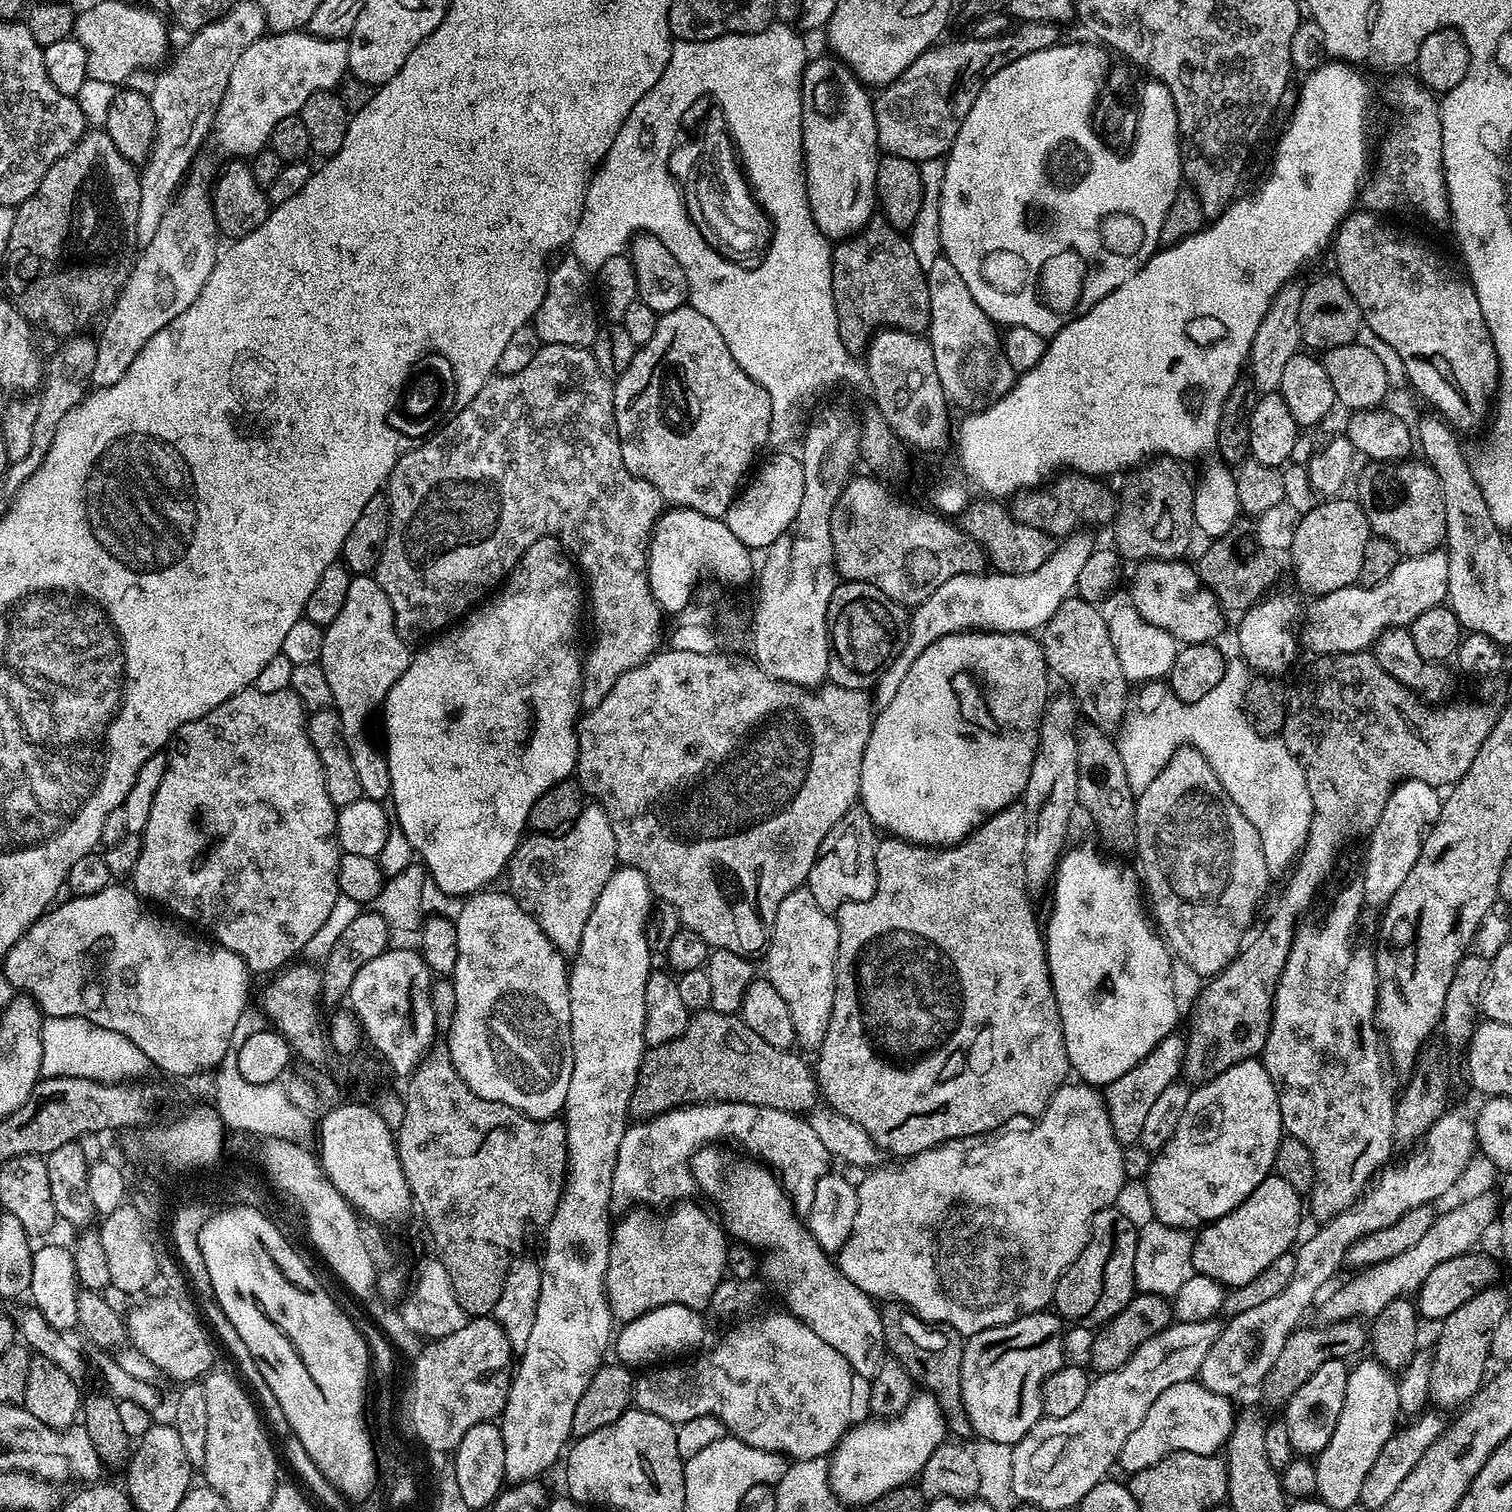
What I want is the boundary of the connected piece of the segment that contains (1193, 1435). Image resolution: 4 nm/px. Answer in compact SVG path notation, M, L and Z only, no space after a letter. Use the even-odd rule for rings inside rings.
M1195 1379L1170 1386L1150 1406L1138 1430L1127 1438L1118 1459L1119 1467L1124 1467L1125 1473L1131 1474L1146 1470L1154 1466L1154 1462L1162 1462L1162 1458L1175 1452L1207 1456L1219 1453L1227 1445L1228 1435L1232 1433L1232 1403L1229 1397L1219 1396Z

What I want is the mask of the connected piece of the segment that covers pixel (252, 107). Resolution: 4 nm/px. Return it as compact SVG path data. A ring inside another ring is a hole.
M304 30L261 36L253 44L246 46L246 50L242 50L242 58L238 58L234 71L230 74L226 94L212 121L211 143L216 143L217 150L225 152L228 158L255 156L271 141L274 126L278 126L282 118L297 115L306 98L310 98L315 92L335 89L345 79L347 72L348 46L344 40L321 40L319 36L313 36Z

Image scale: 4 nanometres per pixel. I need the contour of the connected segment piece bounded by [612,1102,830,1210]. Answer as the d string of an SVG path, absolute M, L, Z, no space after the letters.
M721 1102L718 1104L685 1104L682 1108L672 1108L668 1112L663 1112L661 1116L652 1116L649 1120L641 1120L639 1122L629 1123L626 1134L622 1138L622 1146L618 1146L618 1158L614 1166L614 1178L612 1179L612 1208L624 1208L623 1210L631 1209L633 1206L652 1206L648 1204L668 1204L667 1206L675 1205L681 1201L688 1192L688 1182L692 1177L692 1155L698 1151L699 1148L705 1146L715 1145L716 1140L732 1140L736 1139L742 1147L745 1148L745 1153L751 1154L753 1157L759 1158L767 1167L771 1168L776 1173L779 1181L787 1189L804 1188L804 1190L811 1190L814 1186L818 1186L818 1178L822 1178L830 1171L830 1157L826 1146L822 1146L822 1142L818 1138L818 1134L814 1134L811 1123L803 1115L795 1112L783 1112L782 1110L774 1110L773 1108L759 1108L758 1106L750 1106L749 1104L730 1104Z

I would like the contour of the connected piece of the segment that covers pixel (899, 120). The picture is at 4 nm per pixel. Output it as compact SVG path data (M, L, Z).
M1021 20L1007 31L986 34L977 40L937 43L926 49L897 80L881 87L874 100L878 142L889 156L901 156L915 162L947 157L958 130L982 86L998 70L1031 52L1046 50L1061 43L1061 25L1052 22Z

